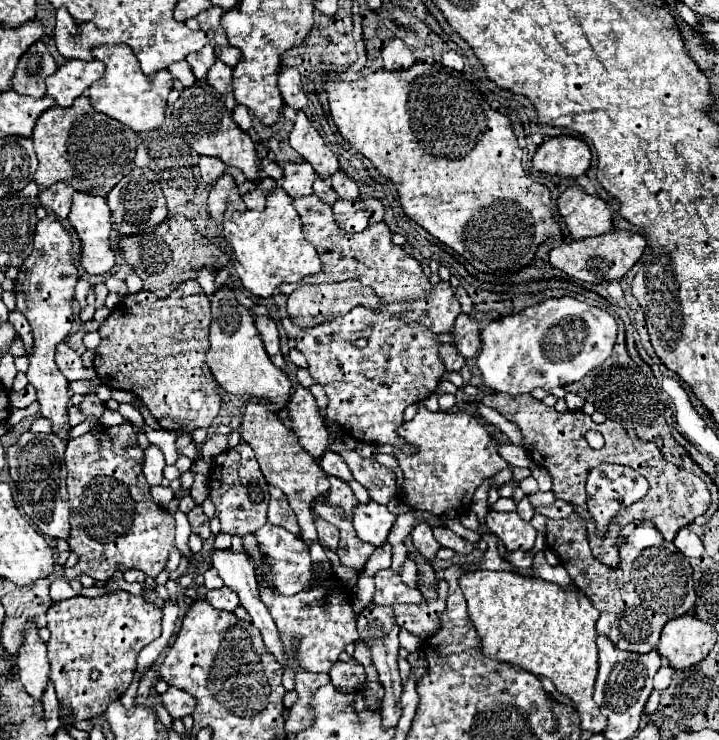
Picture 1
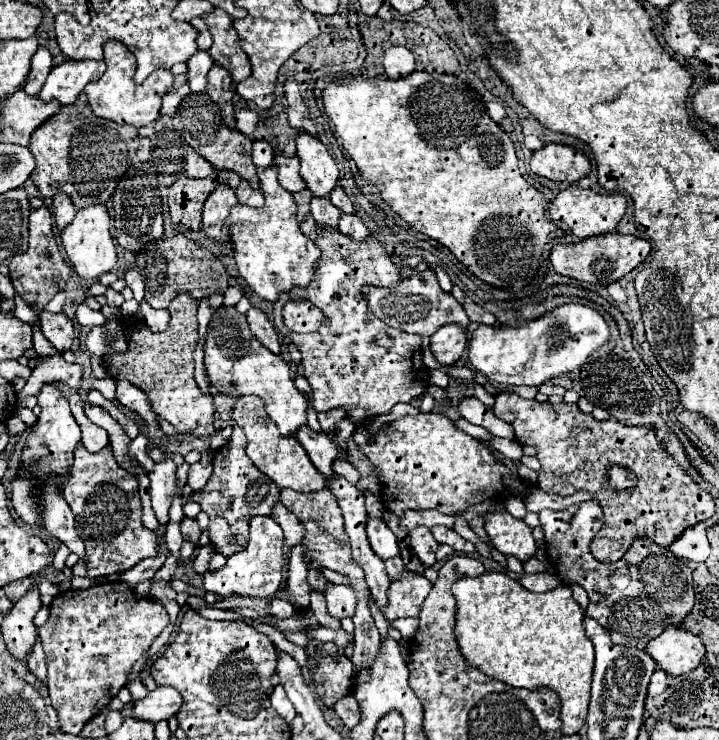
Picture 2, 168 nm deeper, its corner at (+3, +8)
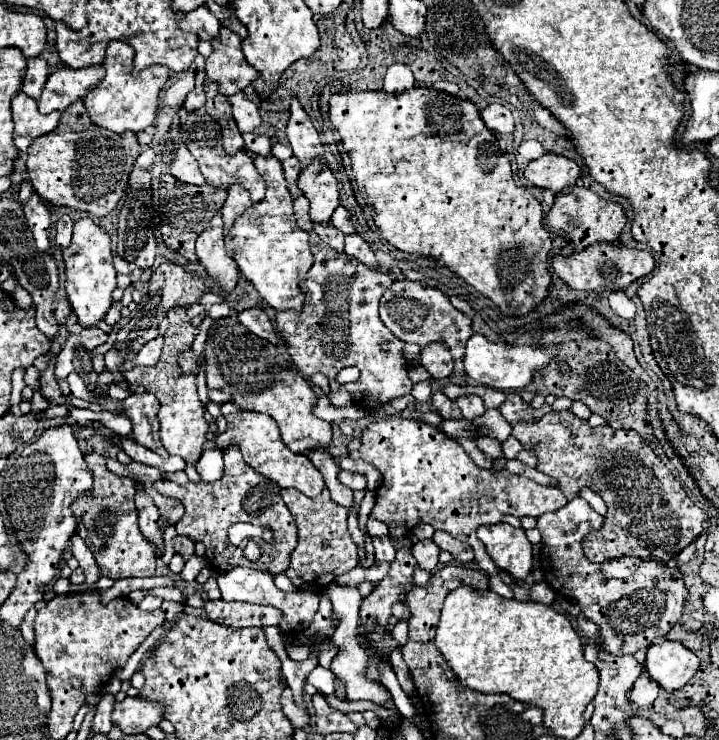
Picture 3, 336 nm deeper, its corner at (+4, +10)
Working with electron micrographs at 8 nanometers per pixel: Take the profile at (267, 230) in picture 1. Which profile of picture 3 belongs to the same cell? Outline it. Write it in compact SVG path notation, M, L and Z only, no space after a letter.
M255 156L255 168L267 182L265 198L243 212L229 236L225 238L239 272L257 288L265 302L275 310L299 310L305 296L299 288L301 278L313 266L313 254L309 250L309 234L303 232L293 216L293 198L287 190L281 162L275 156Z

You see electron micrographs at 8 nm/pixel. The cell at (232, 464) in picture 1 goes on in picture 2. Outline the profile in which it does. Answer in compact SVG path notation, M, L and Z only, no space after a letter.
M234 426L230 442L214 454L212 462L214 462L214 472L208 484L202 490L192 492L192 500L198 502L202 510L210 516L208 532L214 548L226 554L234 554L240 550L236 538L244 536L244 530L248 530L248 522L252 516L270 514L274 502L278 502L280 498L280 488L268 476L264 476L248 458L246 436L240 426Z

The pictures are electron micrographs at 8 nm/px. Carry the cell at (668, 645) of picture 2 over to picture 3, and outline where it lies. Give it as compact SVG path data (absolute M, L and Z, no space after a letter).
M663 640L647 650L645 672L667 692L683 688L695 676L697 668L699 658L681 642Z

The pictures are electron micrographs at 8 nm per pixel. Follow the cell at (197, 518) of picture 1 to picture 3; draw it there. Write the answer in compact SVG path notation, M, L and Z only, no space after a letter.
M177 536L177 538L173 540L173 548L175 548L175 552L181 554L185 560L189 560L189 558L193 556L193 552L195 552L195 544L193 544L189 538L185 538L185 536Z

